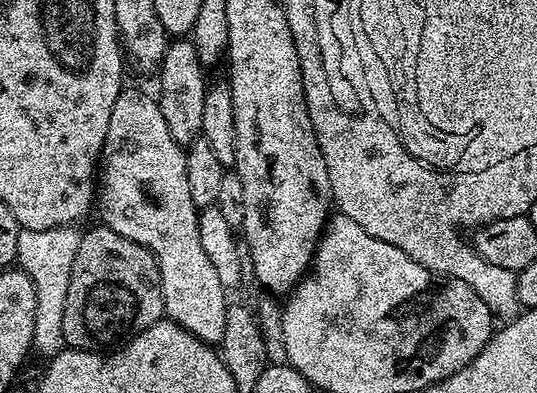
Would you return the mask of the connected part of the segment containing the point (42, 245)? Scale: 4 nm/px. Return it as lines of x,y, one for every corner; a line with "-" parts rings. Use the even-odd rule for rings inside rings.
76,227
52,228
51,230
39,230
27,232
22,230
17,243
17,259
22,272
28,274
35,286
35,334
33,335
33,348
41,351
45,358
52,358
66,347
63,338
63,306
67,306
67,285
71,283
71,262
75,262
75,250
79,250
81,232

